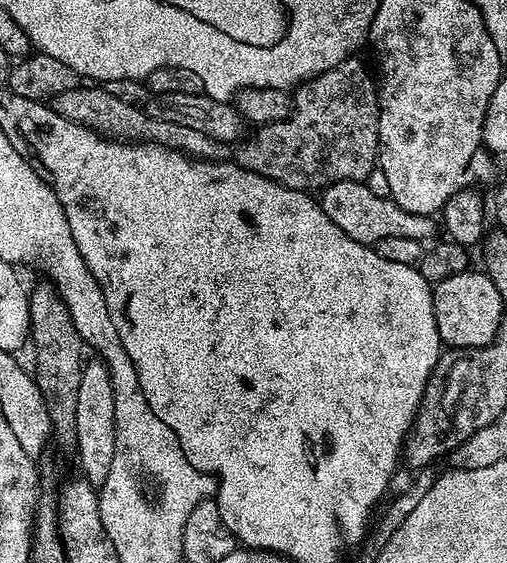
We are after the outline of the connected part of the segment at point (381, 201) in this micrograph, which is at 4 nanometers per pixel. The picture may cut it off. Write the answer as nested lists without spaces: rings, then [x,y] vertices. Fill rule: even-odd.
[[[358,180],[333,182],[322,189],[321,206],[329,214],[333,226],[341,226],[349,238],[362,244],[375,245],[381,238],[413,238],[424,242],[430,241],[435,232],[435,224],[430,215],[407,213],[388,196],[378,196],[367,189],[366,183]]]

